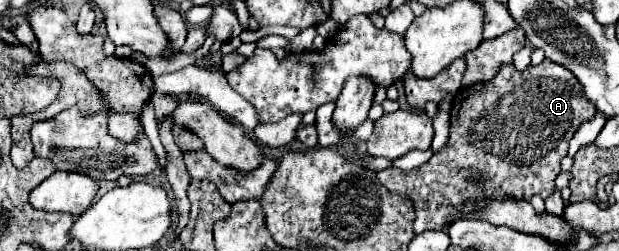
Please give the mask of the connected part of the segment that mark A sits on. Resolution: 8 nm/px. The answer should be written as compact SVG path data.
M543 61L539 65L529 65L525 71L517 71L513 65L503 65L501 71L487 83L477 83L475 87L463 87L451 107L451 135L447 145L437 151L427 163L413 171L399 171L395 167L379 171L379 183L391 193L409 197L415 207L415 233L427 229L443 229L451 223L455 207L483 199L531 199L539 195L547 199L555 191L555 177L559 175L559 161L567 155L569 141L575 129L595 115L595 107L583 95L583 85L567 71L563 65Z

